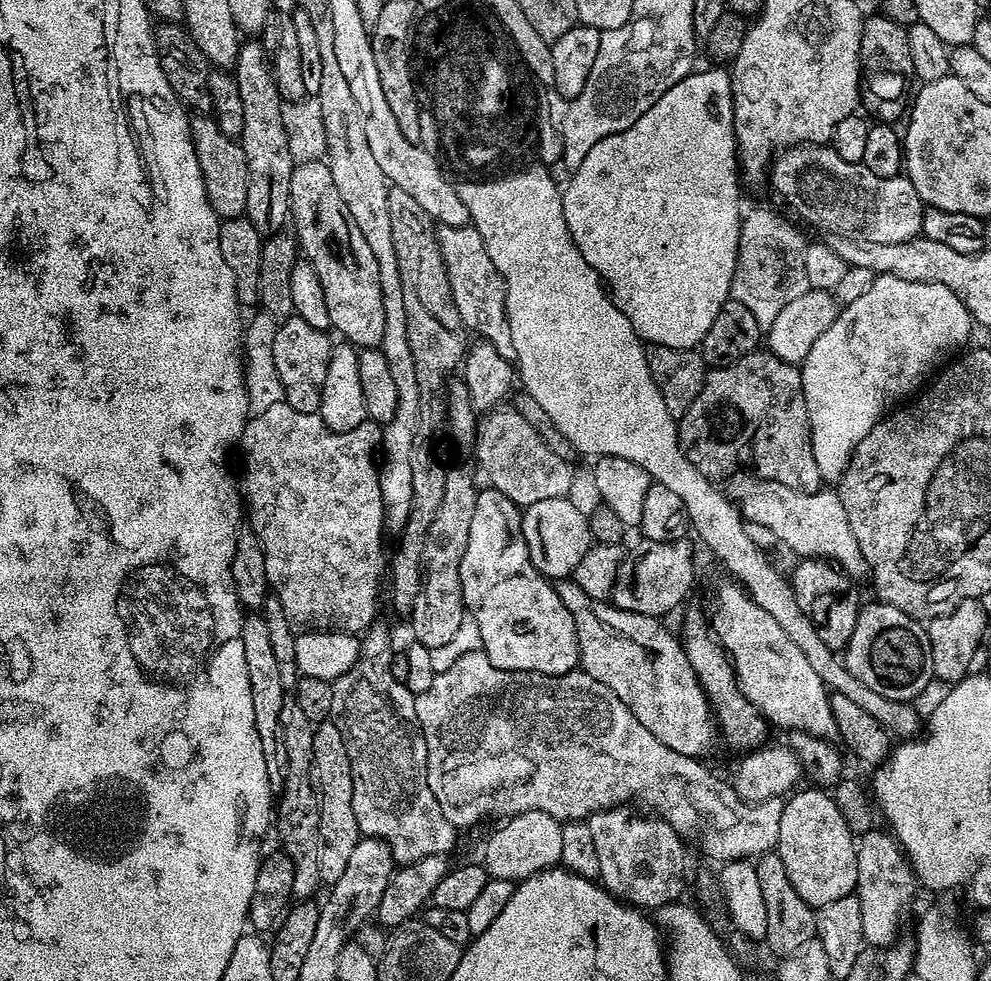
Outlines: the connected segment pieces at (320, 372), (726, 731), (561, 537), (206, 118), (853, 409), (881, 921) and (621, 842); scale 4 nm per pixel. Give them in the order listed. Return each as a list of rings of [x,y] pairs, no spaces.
[[[295,314],[277,327],[274,334],[274,367],[282,378],[284,403],[302,410],[302,414],[319,412],[322,402],[322,386],[326,386],[326,366],[330,366],[333,337],[328,332],[314,330],[314,326],[302,322]]]
[[[696,612],[690,613],[684,620],[682,643],[684,652],[690,658],[690,666],[694,666],[694,674],[708,695],[712,715],[722,740],[732,748],[744,748],[743,750],[761,747],[769,739],[770,725],[742,694],[740,683],[736,680],[736,671],[732,668],[732,661],[724,652],[724,647],[712,635],[709,621],[705,617],[703,620]]]
[[[546,498],[546,502],[534,502],[529,508],[523,509],[522,530],[534,566],[553,582],[571,577],[575,573],[578,562],[582,562],[582,554],[586,554],[586,550],[594,543],[585,509],[580,509],[572,498]]]
[[[208,114],[191,117],[194,154],[198,154],[198,166],[202,166],[202,178],[206,186],[206,198],[221,221],[239,220],[246,213],[248,189],[248,163],[239,139],[222,134],[216,121]]]
[[[883,274],[875,277],[870,290],[837,311],[835,322],[799,365],[821,481],[841,480],[858,442],[903,396],[911,397],[959,344],[966,343],[972,328],[972,315],[954,290]]]
[[[865,832],[856,844],[858,874],[854,895],[862,906],[864,943],[874,948],[887,948],[897,943],[896,931],[900,928],[900,919],[918,889],[918,881],[907,856],[895,839],[884,832]]]
[[[621,806],[596,812],[587,823],[597,849],[601,885],[624,903],[642,910],[655,910],[681,897],[686,878],[685,841],[659,817],[642,819],[638,815]]]

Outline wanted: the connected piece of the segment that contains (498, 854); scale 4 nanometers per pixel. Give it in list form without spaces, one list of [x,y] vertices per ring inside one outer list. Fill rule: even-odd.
[[[530,810],[509,816],[501,824],[504,825],[489,838],[482,857],[484,868],[491,879],[519,882],[560,864],[564,829],[561,821],[550,818],[550,814],[542,814],[540,810]]]

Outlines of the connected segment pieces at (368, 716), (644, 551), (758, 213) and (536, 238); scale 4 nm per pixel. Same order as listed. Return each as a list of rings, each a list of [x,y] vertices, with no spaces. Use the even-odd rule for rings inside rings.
[[[377,622],[368,629],[362,640],[362,655],[350,670],[332,681],[332,697],[330,698],[331,723],[342,730],[342,738],[346,738],[346,754],[350,754],[350,770],[354,774],[354,818],[358,818],[358,826],[365,837],[386,842],[393,861],[397,865],[414,864],[427,856],[444,856],[456,844],[458,830],[444,816],[440,809],[438,798],[434,798],[434,790],[428,785],[428,751],[426,750],[426,738],[422,738],[422,730],[416,721],[416,697],[412,695],[407,684],[401,682],[394,673],[388,669],[388,632]]]
[[[682,538],[674,542],[654,542],[653,540],[639,541],[639,545],[625,555],[625,560],[619,568],[618,578],[615,580],[614,590],[610,600],[616,608],[630,610],[631,613],[646,614],[657,618],[667,617],[667,612],[672,612],[688,596],[692,582],[696,578],[694,568],[694,554],[689,539]]]
[[[766,208],[745,211],[740,223],[738,258],[731,279],[730,298],[741,302],[755,321],[766,330],[779,311],[810,290],[806,278],[806,242],[801,234],[782,217]]]
[[[537,167],[530,169],[529,172],[520,170],[517,178],[511,182],[510,187],[495,185],[493,183],[482,185],[477,182],[460,182],[456,184],[456,193],[458,194],[458,198],[462,198],[462,206],[466,206],[471,227],[476,228],[478,234],[482,234],[482,242],[486,246],[486,254],[490,254],[490,262],[494,262],[498,274],[504,279],[506,314],[510,322],[510,342],[514,342],[514,354],[516,355],[514,364],[518,369],[519,383],[520,380],[524,383],[522,385],[523,391],[528,392],[530,398],[534,398],[534,402],[538,402],[538,406],[542,406],[542,410],[546,410],[546,414],[553,420],[554,426],[558,426],[558,430],[562,430],[563,436],[570,441],[570,446],[574,446],[581,457],[592,456],[591,458],[599,458],[601,456],[613,456],[614,458],[626,458],[626,462],[634,462],[638,466],[642,466],[642,470],[646,470],[646,474],[652,477],[655,483],[666,486],[669,490],[674,490],[674,494],[678,494],[678,498],[682,498],[682,502],[686,506],[688,523],[694,536],[696,532],[697,538],[720,559],[721,566],[732,575],[729,577],[732,577],[738,584],[742,585],[754,603],[770,614],[774,618],[774,622],[778,623],[778,626],[781,626],[782,630],[789,635],[790,640],[798,646],[798,650],[802,651],[802,654],[808,659],[810,666],[816,671],[818,678],[822,679],[823,684],[829,688],[829,691],[845,694],[846,698],[852,699],[857,706],[862,706],[862,710],[866,710],[866,714],[878,718],[878,722],[883,728],[887,728],[893,737],[915,737],[921,731],[922,716],[920,720],[919,714],[912,709],[913,705],[902,700],[882,698],[882,694],[874,694],[874,690],[870,690],[870,686],[866,686],[858,678],[855,678],[854,674],[850,674],[841,657],[826,646],[826,642],[819,637],[813,623],[809,620],[809,616],[804,612],[804,608],[798,605],[797,596],[794,594],[793,586],[787,578],[787,575],[778,572],[775,566],[768,561],[767,554],[752,541],[752,536],[748,533],[750,531],[749,525],[746,523],[744,517],[741,516],[739,507],[728,499],[723,487],[717,486],[713,481],[707,480],[702,474],[702,470],[698,470],[698,466],[694,466],[694,462],[690,462],[690,458],[684,456],[684,451],[680,445],[680,430],[677,417],[672,416],[670,410],[666,410],[666,402],[662,398],[662,390],[658,390],[658,386],[650,374],[650,366],[646,366],[646,354],[644,353],[646,347],[645,341],[640,339],[640,336],[634,330],[634,326],[630,326],[630,318],[626,318],[626,314],[622,314],[622,310],[618,310],[618,306],[606,291],[606,285],[601,280],[600,275],[592,269],[590,262],[586,262],[586,258],[582,258],[578,246],[574,246],[574,242],[570,238],[570,230],[566,226],[566,214],[564,213],[564,198],[561,185],[559,183],[556,185],[556,180],[551,176],[552,172],[547,167]]]

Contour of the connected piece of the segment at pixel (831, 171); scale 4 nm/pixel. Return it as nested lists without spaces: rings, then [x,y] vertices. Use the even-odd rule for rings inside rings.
[[[793,144],[790,148],[785,148],[773,159],[770,165],[770,180],[772,176],[772,184],[776,187],[776,192],[805,220],[808,224],[813,224],[816,228],[821,228],[824,234],[833,236],[849,236],[851,240],[865,240],[866,242],[906,242],[907,240],[915,240],[921,235],[920,227],[922,226],[922,218],[924,217],[925,203],[920,199],[918,190],[914,190],[914,186],[908,181],[907,175],[901,174],[891,176],[890,178],[878,178],[878,174],[870,174],[870,170],[863,164],[851,164],[846,162],[846,158],[838,158],[838,154],[830,146],[821,146],[819,144]]]

